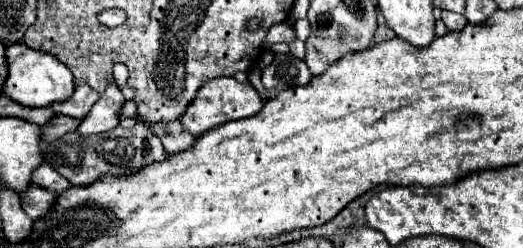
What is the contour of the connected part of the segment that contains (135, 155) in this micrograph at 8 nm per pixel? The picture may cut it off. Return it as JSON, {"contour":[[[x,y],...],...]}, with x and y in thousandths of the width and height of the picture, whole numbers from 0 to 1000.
{"contour":[[[264,492],[252,524],[207,524],[176,556],[153,556],[145,532],[122,540],[115,565],[88,589],[84,645],[141,750],[172,750],[195,710],[245,710],[264,702],[294,653],[310,653],[321,629],[306,556],[291,540],[283,508]]]}

